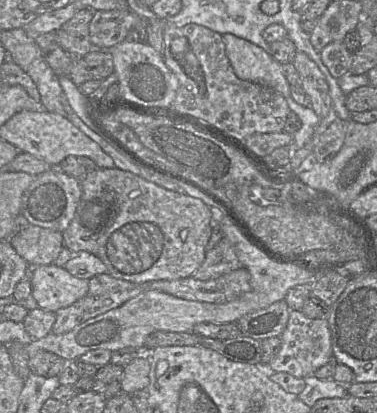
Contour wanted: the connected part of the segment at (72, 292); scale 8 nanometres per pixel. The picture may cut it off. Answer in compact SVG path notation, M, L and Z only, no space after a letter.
M55 264L31 267L30 283L39 308L55 313L86 296L89 290L89 280L72 276Z

